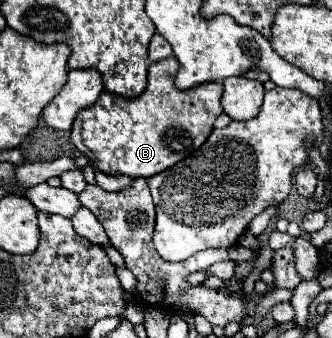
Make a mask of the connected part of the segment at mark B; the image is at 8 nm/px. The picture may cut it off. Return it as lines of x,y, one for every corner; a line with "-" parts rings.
167,58
149,66
149,84
137,98
119,98
103,92
99,100
83,108
71,130
75,148
89,158
93,168
117,176
151,178
195,152
211,134
215,118
223,112
223,82
207,82
189,90
177,90
173,78
177,60

